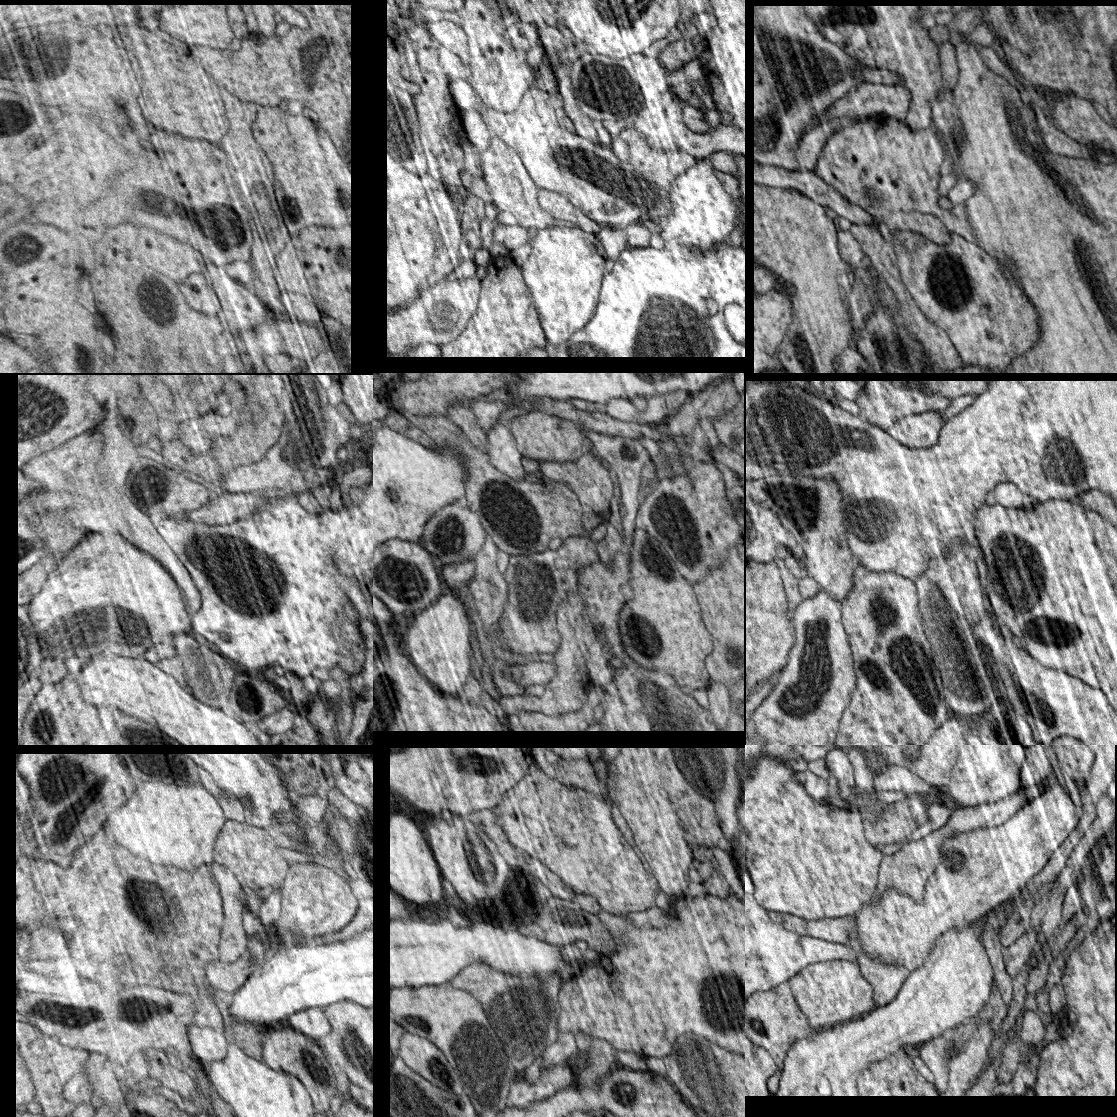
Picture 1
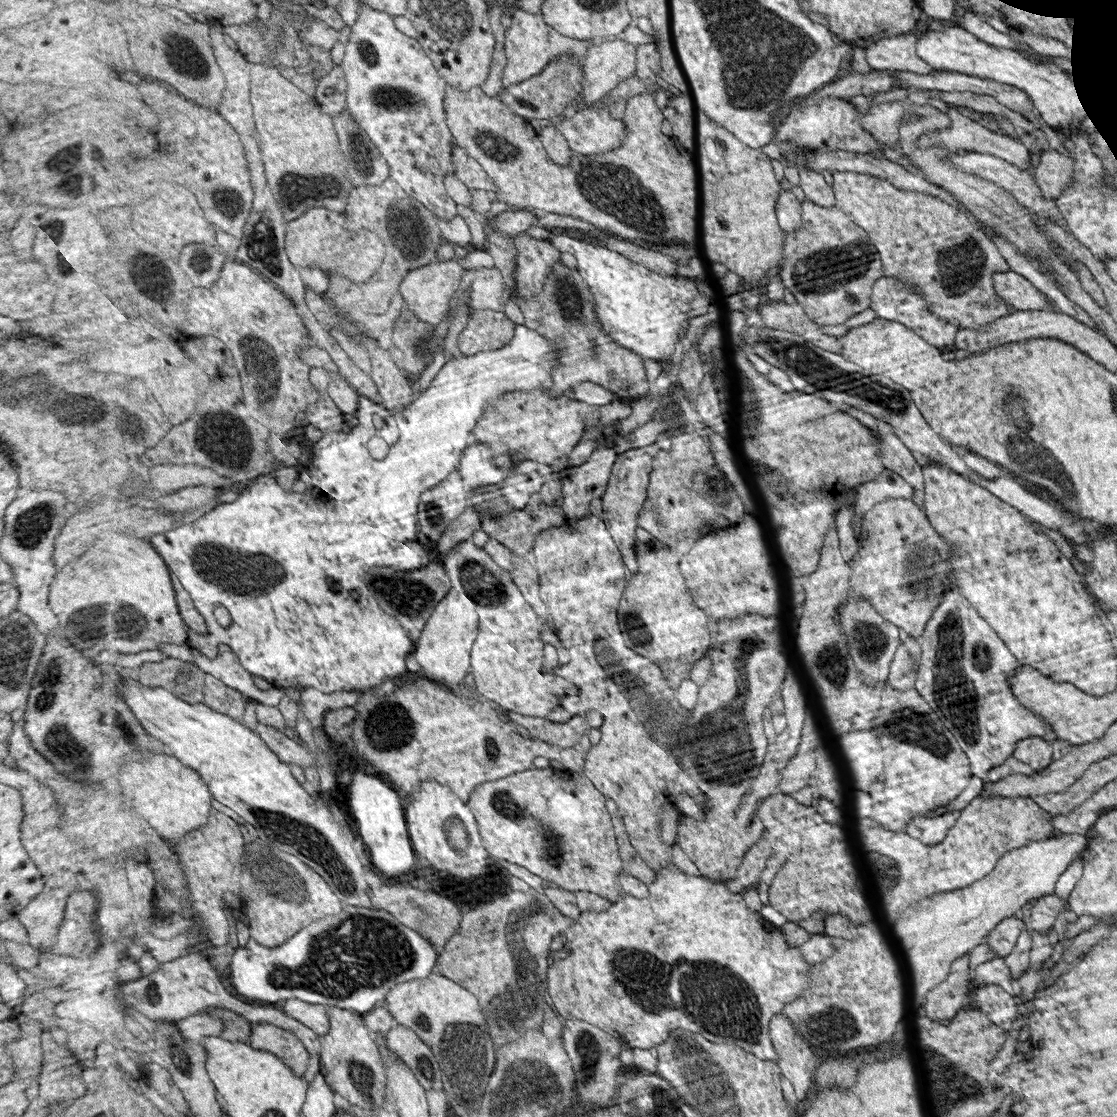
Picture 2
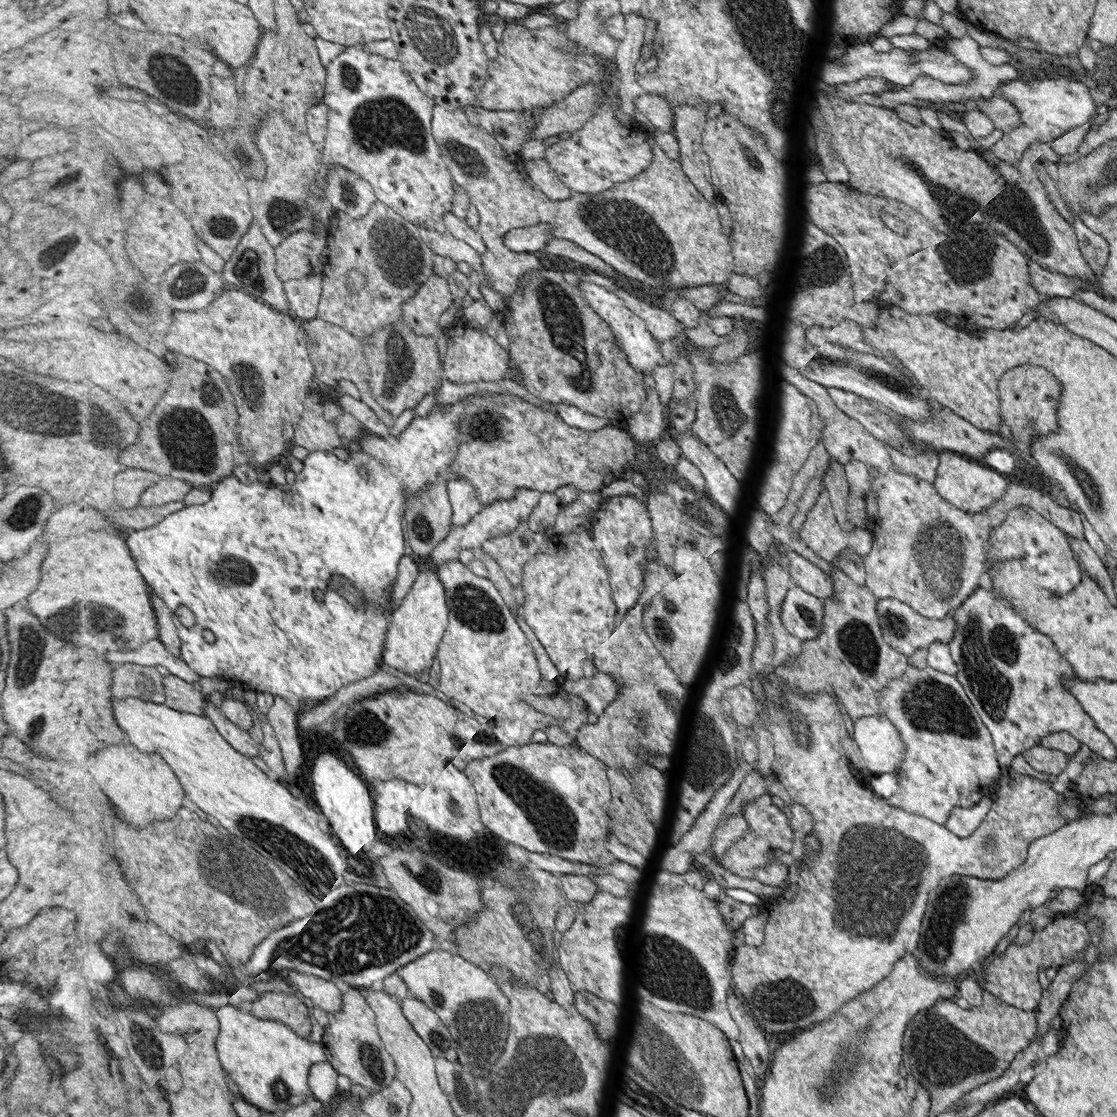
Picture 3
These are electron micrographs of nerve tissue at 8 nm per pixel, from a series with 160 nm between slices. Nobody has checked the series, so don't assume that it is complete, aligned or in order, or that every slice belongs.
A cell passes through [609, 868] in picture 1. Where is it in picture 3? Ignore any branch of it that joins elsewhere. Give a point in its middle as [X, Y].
[548, 799]

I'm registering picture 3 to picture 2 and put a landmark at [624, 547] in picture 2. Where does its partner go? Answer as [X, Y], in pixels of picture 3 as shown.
[628, 579]

